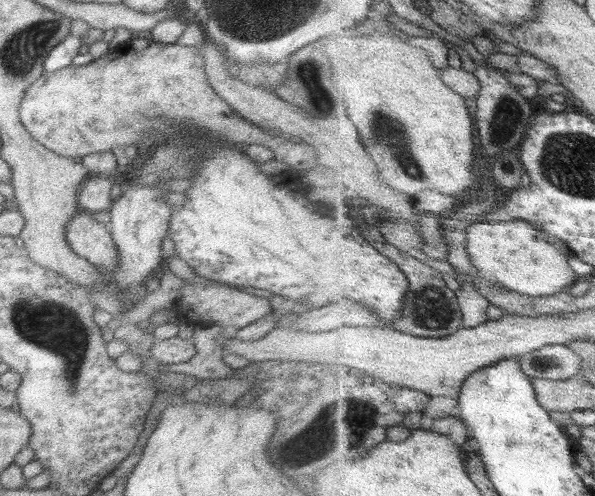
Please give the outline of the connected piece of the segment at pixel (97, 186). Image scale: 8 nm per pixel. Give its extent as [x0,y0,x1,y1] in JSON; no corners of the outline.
[78,175,114,214]

